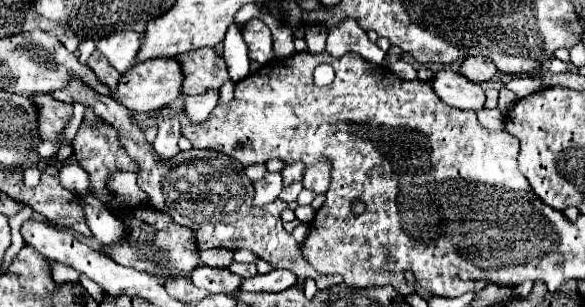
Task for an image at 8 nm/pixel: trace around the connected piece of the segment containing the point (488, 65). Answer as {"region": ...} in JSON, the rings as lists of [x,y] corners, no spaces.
{"region":[[[468,56],[462,62],[460,72],[466,78],[470,78],[472,82],[486,82],[486,80],[492,80],[498,74],[494,62],[488,60],[488,58],[484,58],[484,56]]]}

